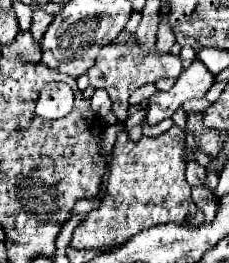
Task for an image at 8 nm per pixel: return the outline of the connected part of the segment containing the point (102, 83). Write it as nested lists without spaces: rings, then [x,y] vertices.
[[[123,30],[115,42],[111,42],[109,46],[103,46],[99,50],[99,56],[95,60],[95,64],[89,68],[87,76],[89,76],[89,84],[93,88],[103,88],[107,90],[111,102],[113,102],[113,114],[119,120],[127,118],[127,98],[131,92],[135,92],[139,86],[147,84],[147,82],[155,82],[159,78],[177,78],[181,74],[183,66],[181,60],[165,54],[161,56],[157,50],[139,50],[135,34],[125,32]]]

